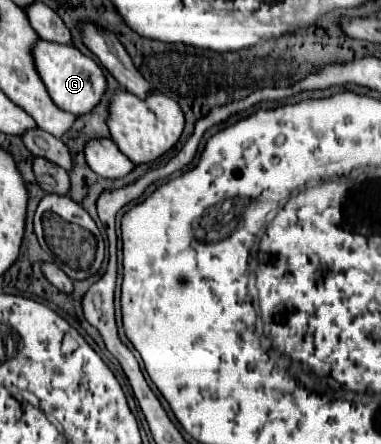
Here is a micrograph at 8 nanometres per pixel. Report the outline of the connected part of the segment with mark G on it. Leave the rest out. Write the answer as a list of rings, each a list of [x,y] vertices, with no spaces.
[[[37,39],[31,49],[35,69],[47,87],[49,97],[57,107],[63,111],[69,111],[73,115],[85,115],[89,113],[101,99],[105,91],[105,77],[101,73],[101,67],[87,55],[83,55],[79,49],[73,45],[61,45],[61,43],[51,43],[45,39]]]

